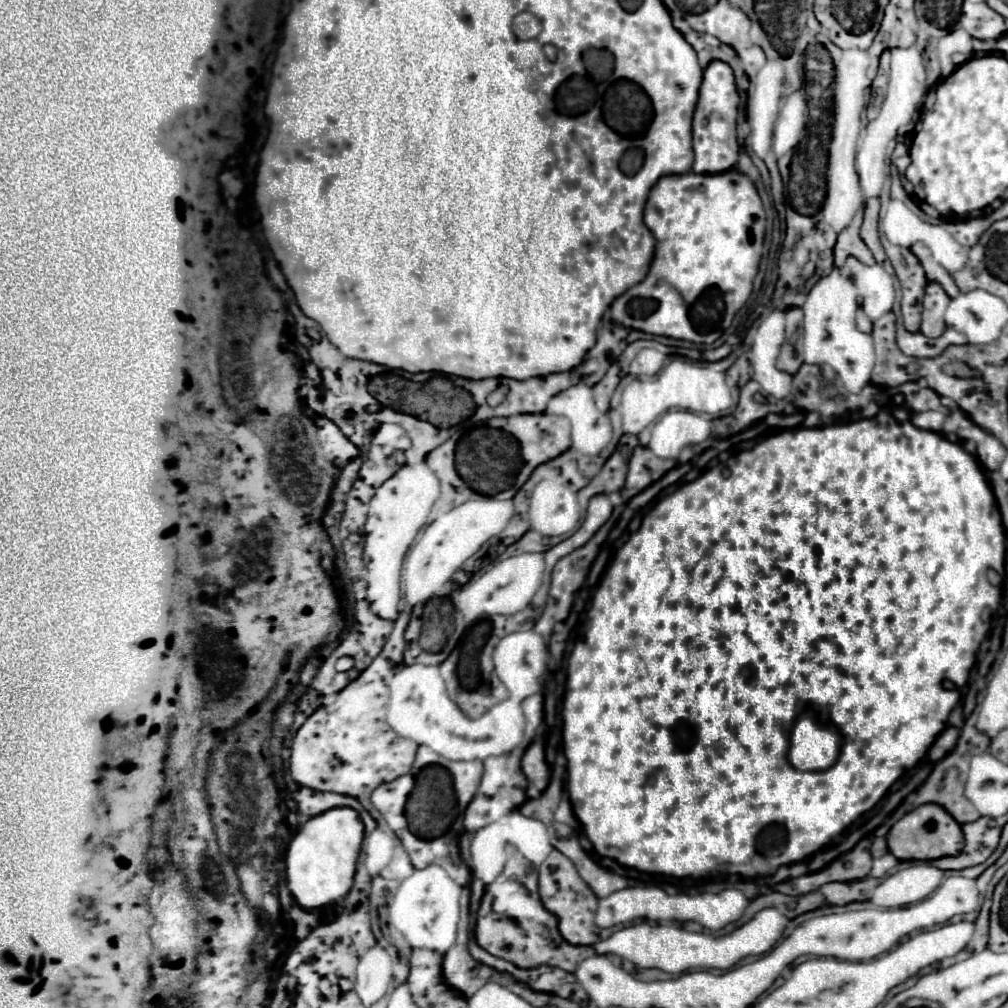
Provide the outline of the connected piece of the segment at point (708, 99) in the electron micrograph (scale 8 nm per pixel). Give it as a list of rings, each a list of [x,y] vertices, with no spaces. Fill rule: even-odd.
[[[711,62],[705,68],[703,84],[699,90],[699,102],[693,116],[693,150],[695,174],[721,174],[735,166],[737,162],[737,136],[735,136],[735,120],[737,120],[737,88],[733,80],[733,70],[725,62]]]

